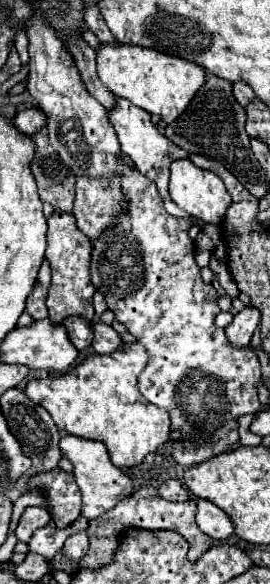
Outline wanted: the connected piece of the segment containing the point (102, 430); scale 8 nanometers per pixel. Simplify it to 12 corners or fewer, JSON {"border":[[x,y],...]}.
{"border":[[146,348],[90,354],[24,392],[114,466],[170,440],[136,380]]}

